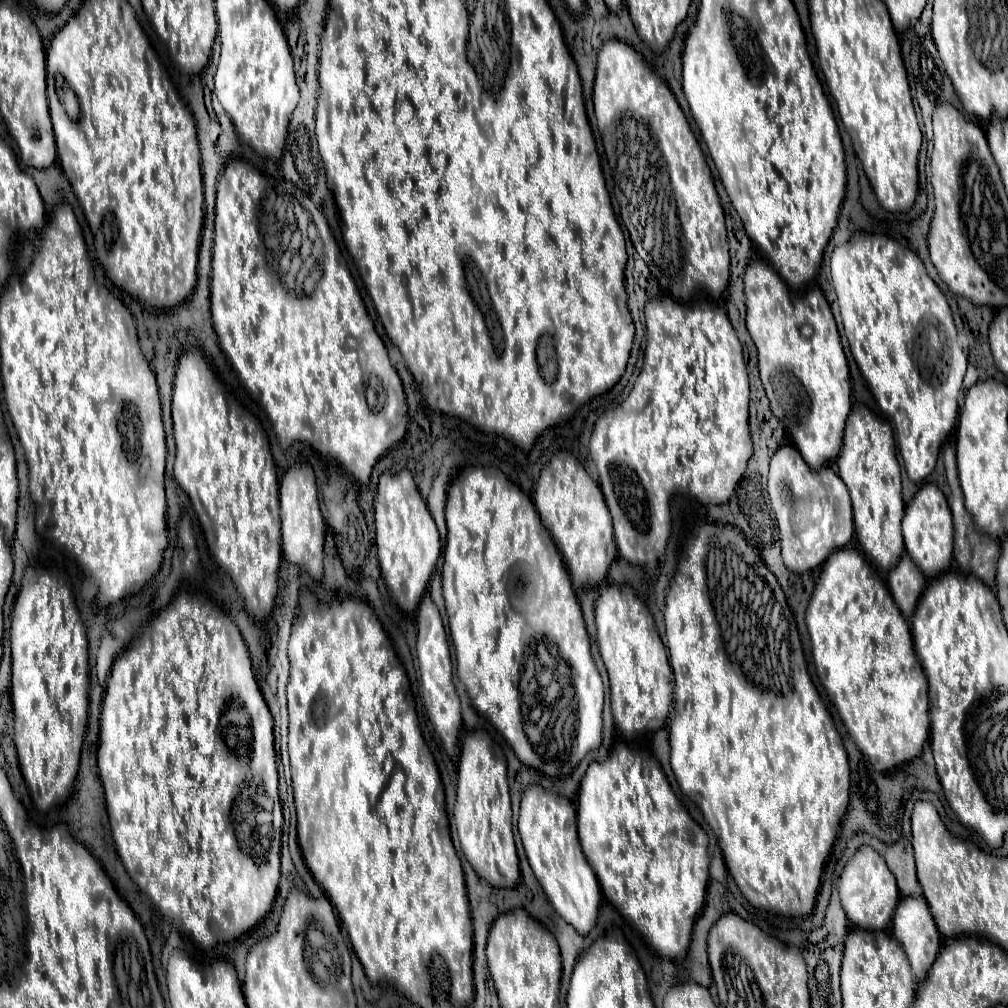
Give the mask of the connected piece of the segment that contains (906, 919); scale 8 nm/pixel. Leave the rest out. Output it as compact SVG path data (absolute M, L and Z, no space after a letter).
M906 896L898 902L896 914L892 920L892 934L896 936L896 940L900 940L900 944L904 944L904 950L908 952L908 960L912 964L912 972L914 972L916 980L920 982L920 978L924 978L928 968L934 964L940 944L942 944L942 936L940 936L936 922L930 914L930 908L922 896Z

